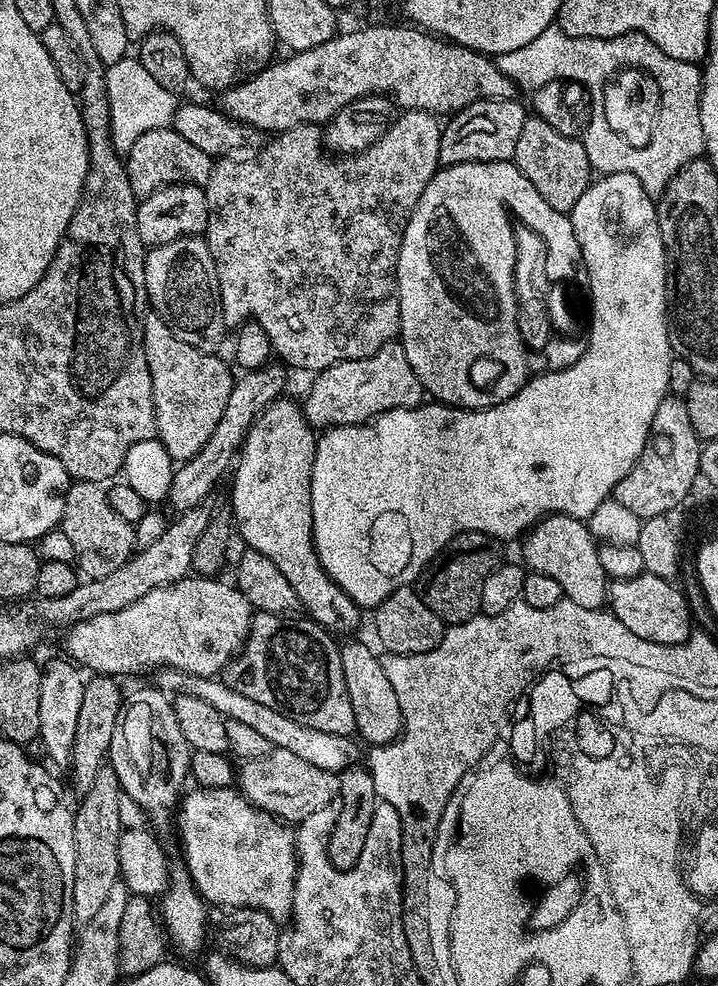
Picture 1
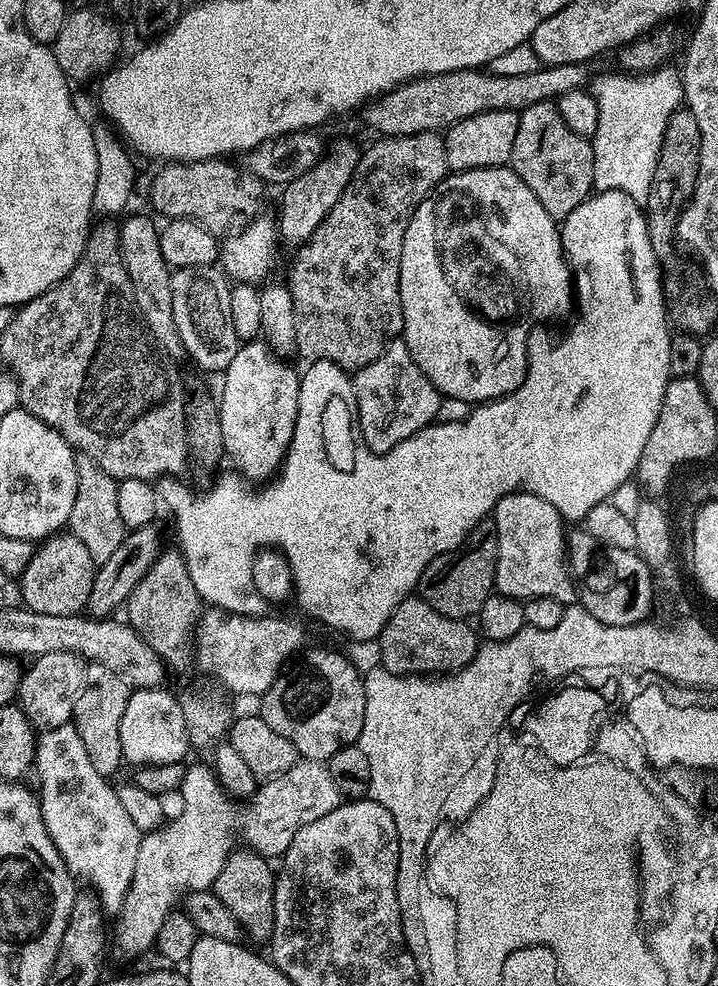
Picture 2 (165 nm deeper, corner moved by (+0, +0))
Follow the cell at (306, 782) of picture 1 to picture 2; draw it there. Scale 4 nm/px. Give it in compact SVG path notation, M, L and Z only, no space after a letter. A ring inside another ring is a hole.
M297 759L296 764L290 766L290 770L265 779L248 801L233 799L218 783L215 771L205 764L190 764L185 769L183 782L178 789L178 797L184 803L180 813L173 820L171 817L154 831L145 832L140 837L138 858L134 858L136 879L130 882L124 905L115 917L116 936L120 939L121 946L132 956L153 951L164 917L169 916L189 893L211 889L218 878L218 870L222 870L226 858L234 850L236 839L244 838L245 845L265 859L283 857L290 846L290 838L294 838L294 834L298 834L298 830L302 830L306 822L314 822L322 818L322 814L330 814L330 810L334 810L342 802L338 786L334 786L334 778L330 778L327 767L318 760Z

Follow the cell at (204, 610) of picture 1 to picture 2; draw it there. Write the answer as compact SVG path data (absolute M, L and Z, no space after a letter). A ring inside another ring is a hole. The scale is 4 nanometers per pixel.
M214 607L201 611L194 637L195 667L213 676L221 689L229 688L240 696L263 697L285 671L284 663L305 647L304 628L298 621L268 615L243 616Z

